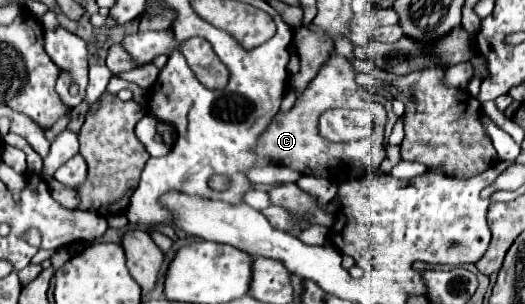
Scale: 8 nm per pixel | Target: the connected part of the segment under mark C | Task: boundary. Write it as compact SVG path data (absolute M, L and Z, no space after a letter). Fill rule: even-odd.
M336 54L328 60L328 64L320 70L320 74L306 86L302 96L288 112L278 112L276 118L268 124L268 130L260 134L260 142L256 142L256 154L266 158L268 164L288 162L290 170L296 170L304 176L318 176L326 178L332 184L346 182L348 178L372 178L378 174L382 160L386 158L384 146L384 126L386 126L386 110L378 102L368 102L362 96L362 86L354 82L356 70L352 64ZM332 108L370 108L374 114L376 130L366 140L354 142L330 142L320 136L318 132L318 118Z

